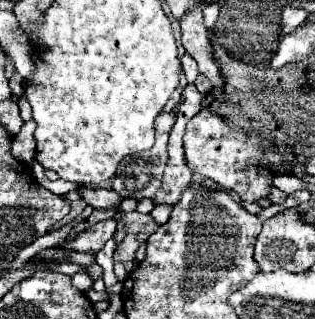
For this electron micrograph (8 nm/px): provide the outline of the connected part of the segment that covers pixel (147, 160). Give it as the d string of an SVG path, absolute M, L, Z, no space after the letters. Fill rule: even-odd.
M163 111L157 117L155 145L145 155L129 157L127 163L119 165L113 177L113 191L117 191L121 197L133 197L133 199L153 197L157 193L167 165L167 141L175 121L177 115L173 111L169 113Z

